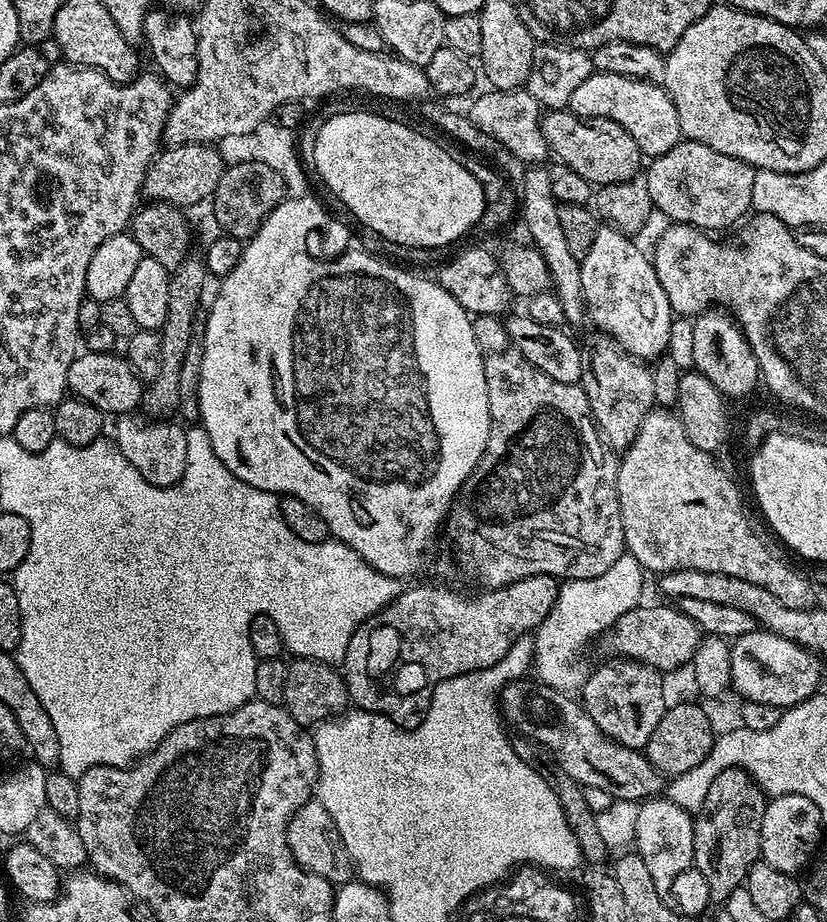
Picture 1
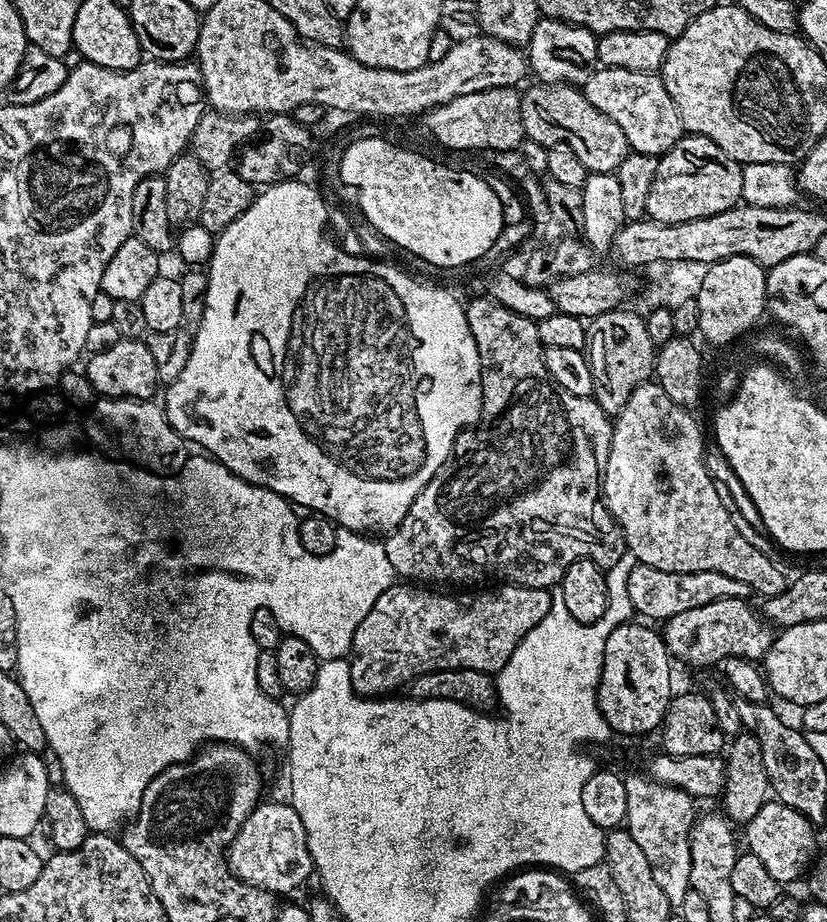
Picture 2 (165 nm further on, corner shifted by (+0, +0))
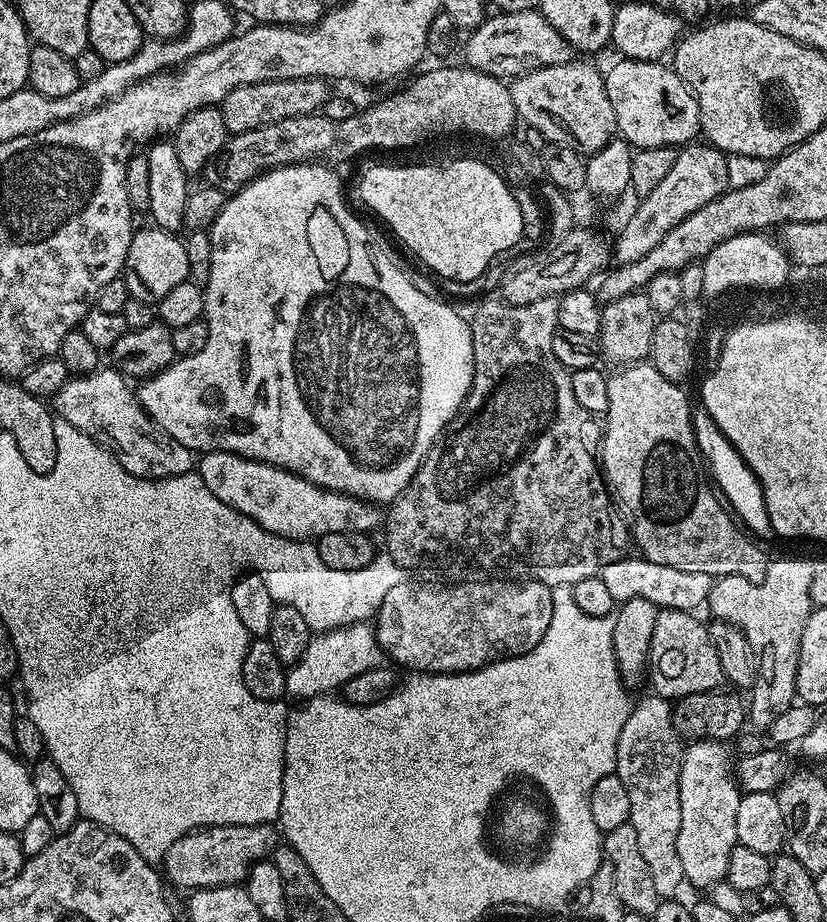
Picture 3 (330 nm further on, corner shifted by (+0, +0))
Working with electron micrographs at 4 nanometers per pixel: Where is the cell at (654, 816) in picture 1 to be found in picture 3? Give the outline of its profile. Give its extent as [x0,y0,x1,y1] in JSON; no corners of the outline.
[615,694,686,900]

